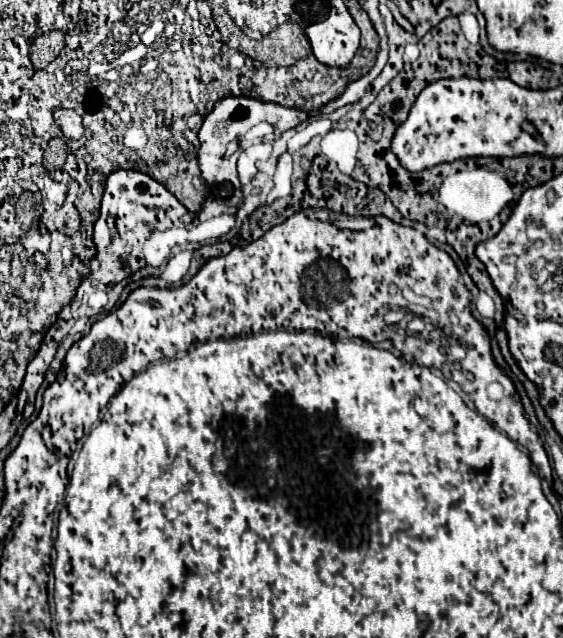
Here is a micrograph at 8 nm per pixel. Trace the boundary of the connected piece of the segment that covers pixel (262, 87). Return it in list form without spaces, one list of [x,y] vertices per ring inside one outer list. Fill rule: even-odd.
[[[359,10],[359,14],[351,14],[351,16],[353,16],[355,22],[359,22],[361,44],[359,44],[359,50],[353,56],[349,68],[325,66],[311,52],[305,58],[295,60],[295,64],[291,64],[291,66],[277,66],[277,68],[263,68],[261,62],[253,60],[251,76],[257,76],[257,72],[259,74],[263,72],[263,78],[253,82],[253,92],[249,92],[249,98],[257,98],[261,102],[275,102],[275,104],[281,104],[281,106],[287,106],[287,108],[299,108],[299,110],[305,110],[305,112],[319,110],[327,102],[339,98],[349,82],[361,78],[363,74],[367,74],[371,70],[375,56],[377,56],[377,50],[379,50],[379,36],[377,36],[367,12]]]

